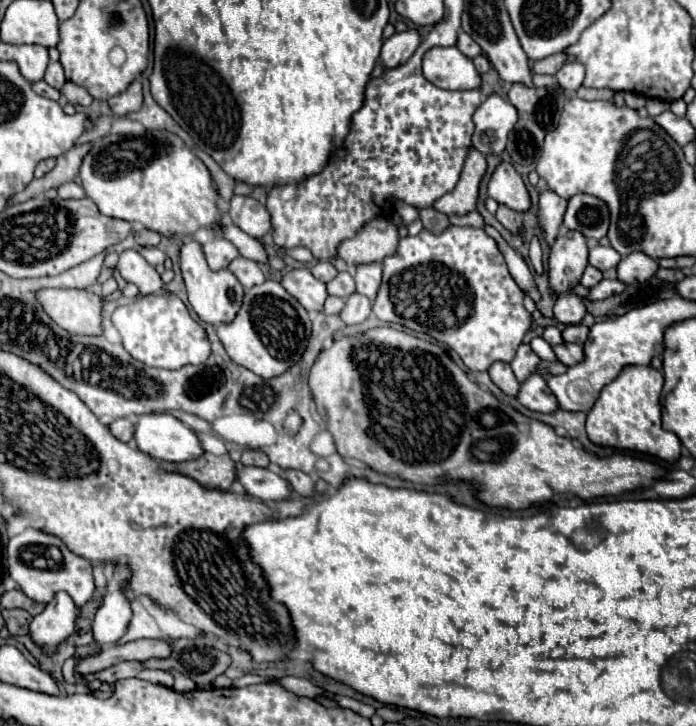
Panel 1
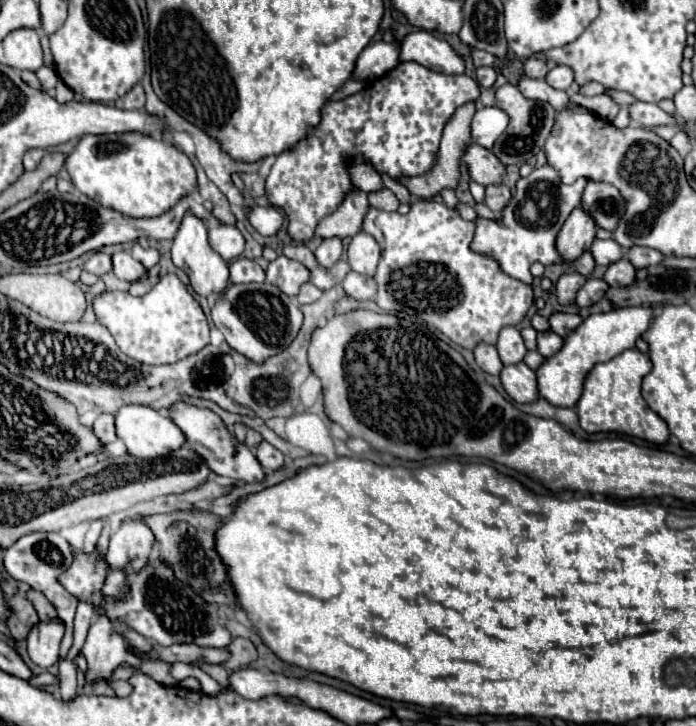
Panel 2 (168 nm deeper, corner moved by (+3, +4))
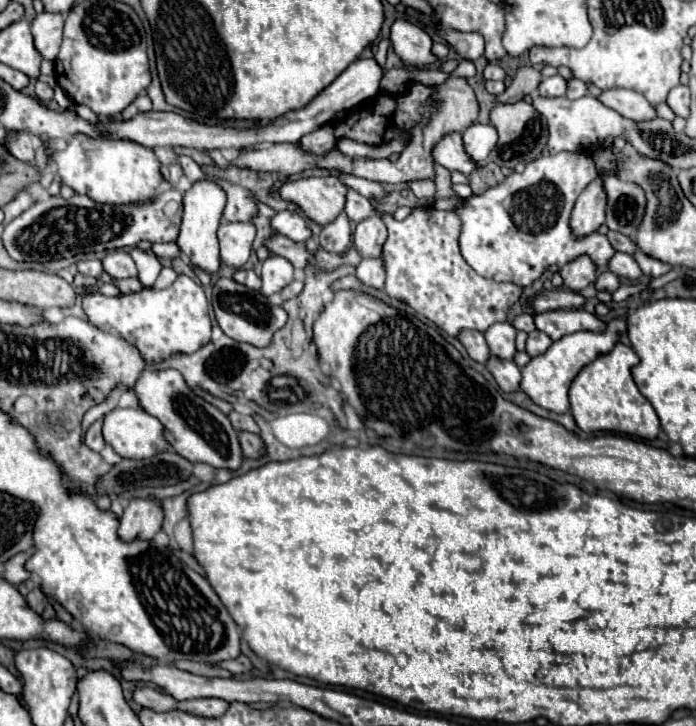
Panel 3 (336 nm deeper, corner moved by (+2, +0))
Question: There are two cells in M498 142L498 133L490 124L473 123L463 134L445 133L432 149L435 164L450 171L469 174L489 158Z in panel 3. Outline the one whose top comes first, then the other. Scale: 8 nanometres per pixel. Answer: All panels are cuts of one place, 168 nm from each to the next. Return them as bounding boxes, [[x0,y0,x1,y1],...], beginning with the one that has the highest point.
[[463,123,498,164],[432,131,478,174]]

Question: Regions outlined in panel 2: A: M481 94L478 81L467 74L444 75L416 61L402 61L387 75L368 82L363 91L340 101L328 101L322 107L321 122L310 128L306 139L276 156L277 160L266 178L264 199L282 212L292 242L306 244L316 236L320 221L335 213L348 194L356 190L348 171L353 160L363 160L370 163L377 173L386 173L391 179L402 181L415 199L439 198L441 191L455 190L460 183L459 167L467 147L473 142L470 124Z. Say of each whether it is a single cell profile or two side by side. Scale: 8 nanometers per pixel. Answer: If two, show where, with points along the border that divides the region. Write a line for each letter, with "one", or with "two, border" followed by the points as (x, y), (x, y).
A: two, border (477, 103), (466, 102), (446, 122), (431, 171), (406, 177), (402, 181)

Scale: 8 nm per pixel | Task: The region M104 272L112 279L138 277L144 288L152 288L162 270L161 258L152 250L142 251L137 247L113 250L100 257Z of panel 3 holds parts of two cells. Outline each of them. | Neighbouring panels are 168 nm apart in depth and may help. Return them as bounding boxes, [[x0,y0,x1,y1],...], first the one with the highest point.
[[128,247,162,288],[100,249,138,279]]

